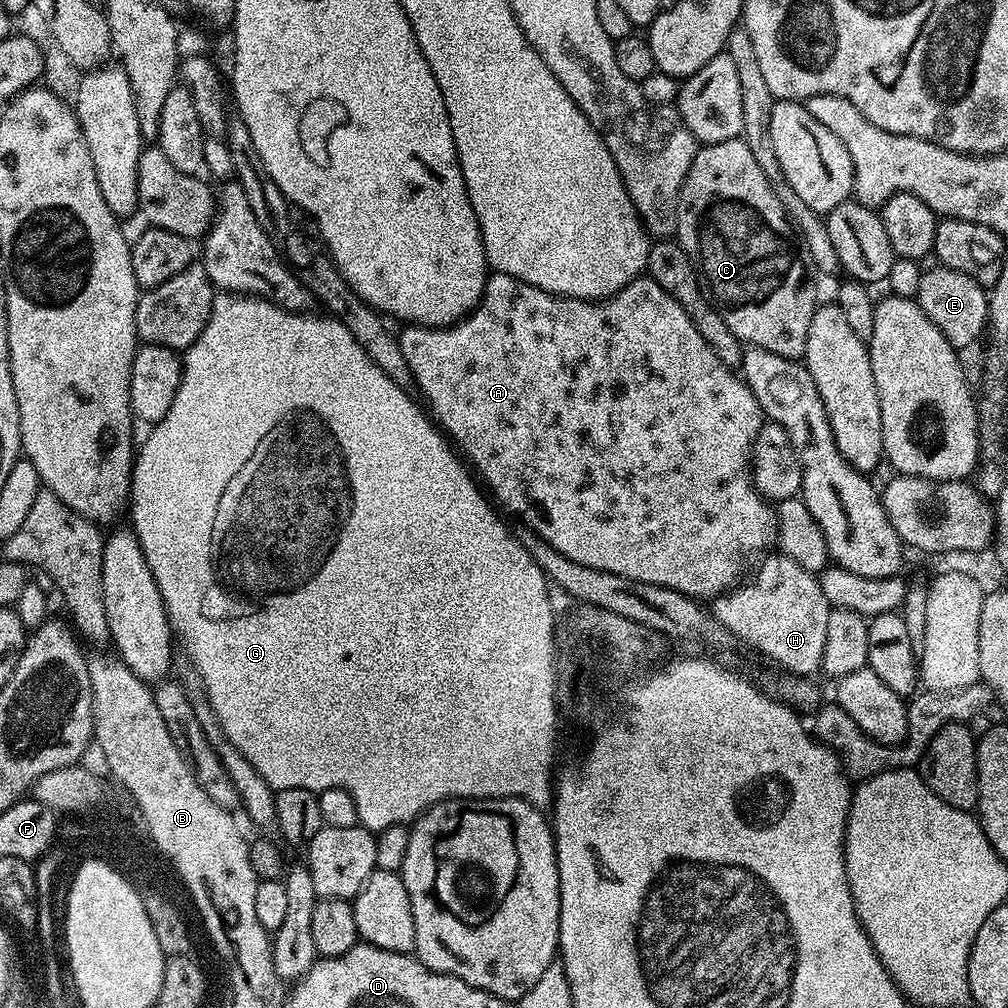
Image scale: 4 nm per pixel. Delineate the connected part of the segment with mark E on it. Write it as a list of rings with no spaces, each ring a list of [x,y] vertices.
[[[935,266],[929,270],[921,271],[920,281],[918,282],[918,294],[914,297],[917,304],[942,330],[946,342],[957,350],[965,350],[976,339],[983,337],[986,332],[988,322],[988,292],[974,278],[962,274],[958,270],[950,270],[943,266]]]

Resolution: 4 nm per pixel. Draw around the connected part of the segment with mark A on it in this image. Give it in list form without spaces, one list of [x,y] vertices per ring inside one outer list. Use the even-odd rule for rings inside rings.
[[[492,272],[484,287],[480,303],[464,319],[449,324],[447,328],[423,328],[421,324],[414,324],[401,327],[401,329],[401,332],[398,332],[401,352],[405,355],[406,366],[409,368],[411,379],[414,381],[415,386],[417,384],[420,387],[420,392],[424,395],[425,401],[423,400],[423,403],[426,405],[431,419],[439,425],[445,437],[467,457],[470,464],[470,459],[472,459],[473,465],[471,464],[471,467],[475,469],[478,476],[478,471],[480,471],[481,477],[479,476],[479,479],[482,481],[483,487],[490,493],[491,499],[505,513],[507,513],[506,511],[513,512],[521,520],[522,523],[520,524],[525,529],[536,533],[539,538],[549,543],[559,554],[570,558],[571,561],[581,563],[582,566],[594,567],[597,570],[609,571],[610,574],[622,574],[622,578],[630,578],[634,582],[650,582],[654,586],[666,586],[670,590],[678,590],[682,594],[691,596],[701,602],[708,602],[717,596],[724,595],[741,579],[739,576],[740,571],[744,568],[744,556],[750,555],[751,552],[761,551],[760,553],[763,553],[768,550],[763,550],[763,548],[770,546],[772,548],[777,543],[777,509],[760,495],[752,482],[752,465],[750,463],[752,444],[766,423],[766,417],[760,408],[758,398],[754,398],[754,394],[748,389],[743,379],[733,369],[727,368],[718,358],[718,354],[714,354],[714,350],[710,350],[710,346],[706,346],[706,338],[702,338],[702,334],[698,334],[698,330],[694,330],[694,322],[690,322],[686,310],[682,310],[682,306],[678,306],[678,302],[674,302],[674,298],[670,298],[670,294],[666,294],[666,290],[662,290],[662,286],[658,286],[658,282],[654,282],[651,276],[641,274],[628,283],[622,291],[615,292],[613,296],[607,298],[569,300],[567,296],[553,296],[552,293],[542,290],[538,286],[530,286],[510,274]]]

